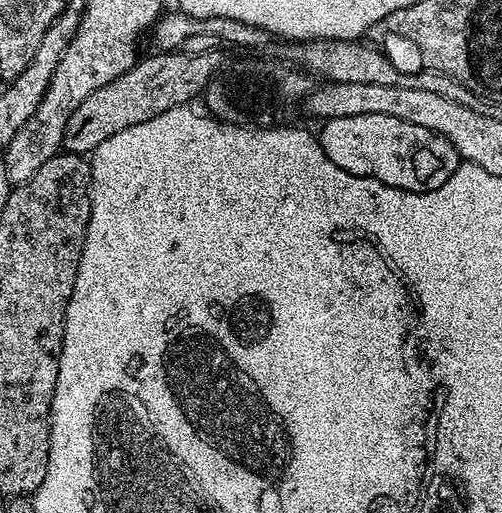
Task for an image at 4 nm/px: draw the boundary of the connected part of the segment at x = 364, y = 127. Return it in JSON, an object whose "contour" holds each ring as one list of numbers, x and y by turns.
{"contour":[[362,114,348,118,329,118,317,130,317,137,325,156,337,164,337,168,345,168,345,172,353,172,353,176,376,178,398,190,422,192,441,188,449,176,460,164,458,152,449,140,445,140,437,132,429,128,421,128,421,124,409,124,409,120,397,120,397,116,381,116,380,114]]}

